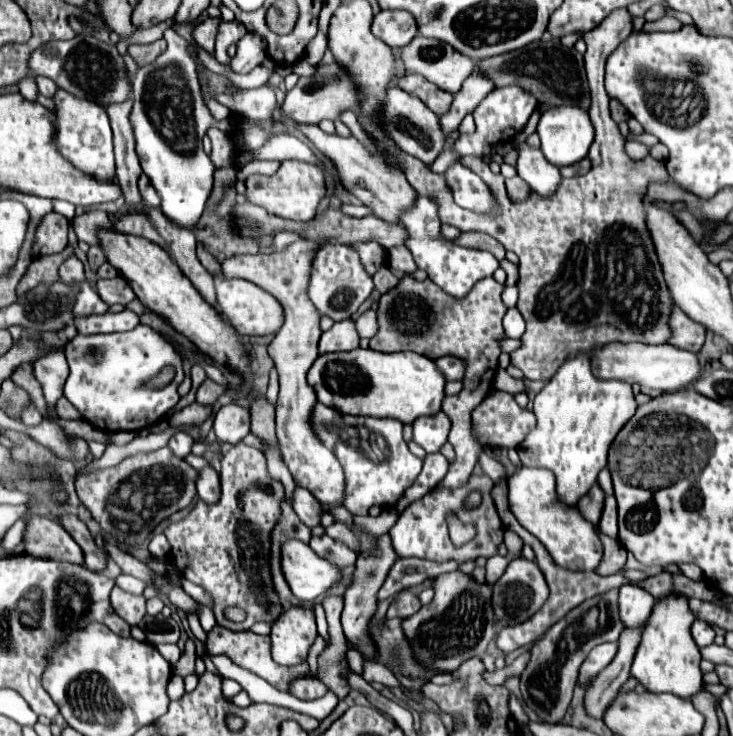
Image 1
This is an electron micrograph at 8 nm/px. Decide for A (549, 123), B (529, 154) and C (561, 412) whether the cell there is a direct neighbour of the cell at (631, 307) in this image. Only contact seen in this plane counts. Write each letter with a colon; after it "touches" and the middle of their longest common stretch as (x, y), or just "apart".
A: touches (594, 132)
B: touches (548, 194)
C: touches (565, 361)

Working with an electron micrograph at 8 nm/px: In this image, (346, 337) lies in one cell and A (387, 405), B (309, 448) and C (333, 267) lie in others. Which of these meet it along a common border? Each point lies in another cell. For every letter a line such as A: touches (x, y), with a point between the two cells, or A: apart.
A: touches (339, 351)
B: touches (317, 344)
C: touches (342, 320)

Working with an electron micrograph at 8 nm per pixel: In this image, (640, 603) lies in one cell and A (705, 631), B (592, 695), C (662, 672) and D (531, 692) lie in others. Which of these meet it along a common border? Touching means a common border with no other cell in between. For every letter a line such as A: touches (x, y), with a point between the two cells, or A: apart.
A: apart
B: touches (633, 628)
C: touches (650, 612)
D: touches (618, 611)

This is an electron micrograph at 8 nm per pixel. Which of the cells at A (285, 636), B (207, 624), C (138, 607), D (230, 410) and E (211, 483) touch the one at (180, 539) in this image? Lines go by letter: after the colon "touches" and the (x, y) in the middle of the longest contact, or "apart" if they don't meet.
A: touches (278, 616)
B: touches (214, 615)
C: apart
D: touches (235, 443)
E: touches (219, 494)

